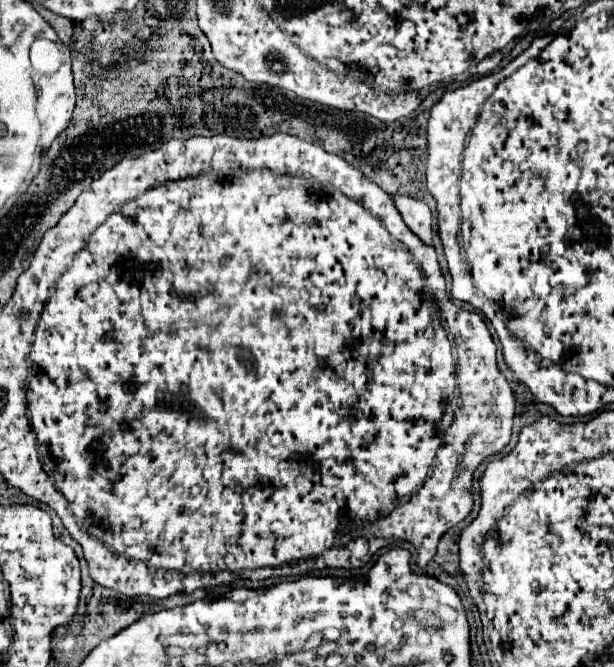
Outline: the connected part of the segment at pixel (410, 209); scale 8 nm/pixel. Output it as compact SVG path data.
M393 193L393 203L397 207L397 211L401 213L405 225L427 245L431 245L431 211L427 207L427 203L409 197L409 195L401 195L401 193Z

